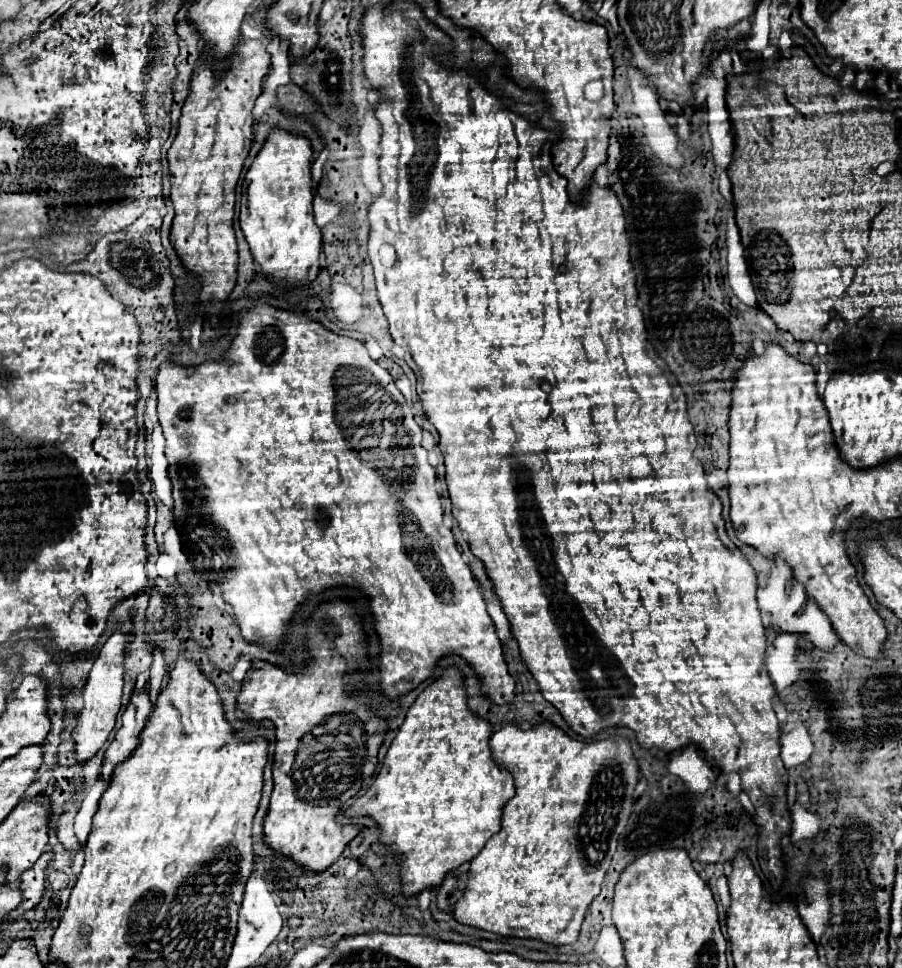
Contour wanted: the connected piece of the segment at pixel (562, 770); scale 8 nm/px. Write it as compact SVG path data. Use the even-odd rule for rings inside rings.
M512 722L512 724L506 724L500 730L496 730L492 734L490 744L492 744L492 754L496 756L496 762L504 764L512 772L514 782L516 782L516 796L510 798L506 802L506 806L504 806L504 812L502 812L502 830L496 836L492 836L486 842L486 846L482 848L482 852L470 862L468 888L466 888L464 896L454 906L454 918L460 924L470 924L470 926L476 926L476 928L500 934L500 936L538 938L538 940L542 940L546 944L556 944L556 946L558 944L572 944L576 940L576 936L578 936L578 930L580 930L580 924L584 920L588 904L600 892L600 884L602 884L604 874L606 874L606 870L610 866L610 860L612 860L612 856L616 852L618 838L624 832L626 822L628 822L630 812L632 812L632 806L634 806L634 788L636 788L638 776L640 776L640 768L638 768L638 762L634 758L630 740L624 738L624 736L614 736L614 738L596 740L592 744L584 744L584 742L578 742L578 740L570 738L564 730L560 730L552 722L542 722L538 726L532 726L530 730L522 730L520 726L516 726Z

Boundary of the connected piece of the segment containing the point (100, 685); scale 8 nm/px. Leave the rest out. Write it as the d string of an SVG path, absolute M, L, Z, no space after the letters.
M116 630L102 650L96 656L96 662L88 674L86 686L84 686L84 708L78 716L78 726L74 730L76 740L76 760L86 762L92 758L102 744L108 740L110 732L114 730L116 716L120 710L120 698L122 698L122 686L124 686L124 660L126 660L126 648L128 648L128 634L122 630Z

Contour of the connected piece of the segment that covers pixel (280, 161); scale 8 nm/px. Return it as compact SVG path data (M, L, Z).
M274 126L254 158L252 166L246 172L246 204L240 204L240 228L246 236L246 242L250 244L254 260L260 264L260 270L266 272L272 280L288 282L288 284L310 284L318 270L318 256L322 246L322 234L320 228L314 222L314 210L312 210L312 142L306 136L292 134L288 130L282 130Z

